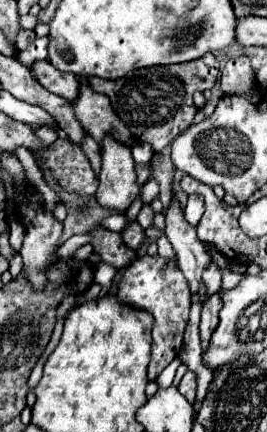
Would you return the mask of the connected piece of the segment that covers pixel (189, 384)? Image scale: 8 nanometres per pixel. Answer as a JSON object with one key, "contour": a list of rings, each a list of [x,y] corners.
{"contour":[[[187,371],[181,385],[179,385],[179,393],[193,405],[195,403],[195,393],[197,393],[197,375],[193,371]]]}

